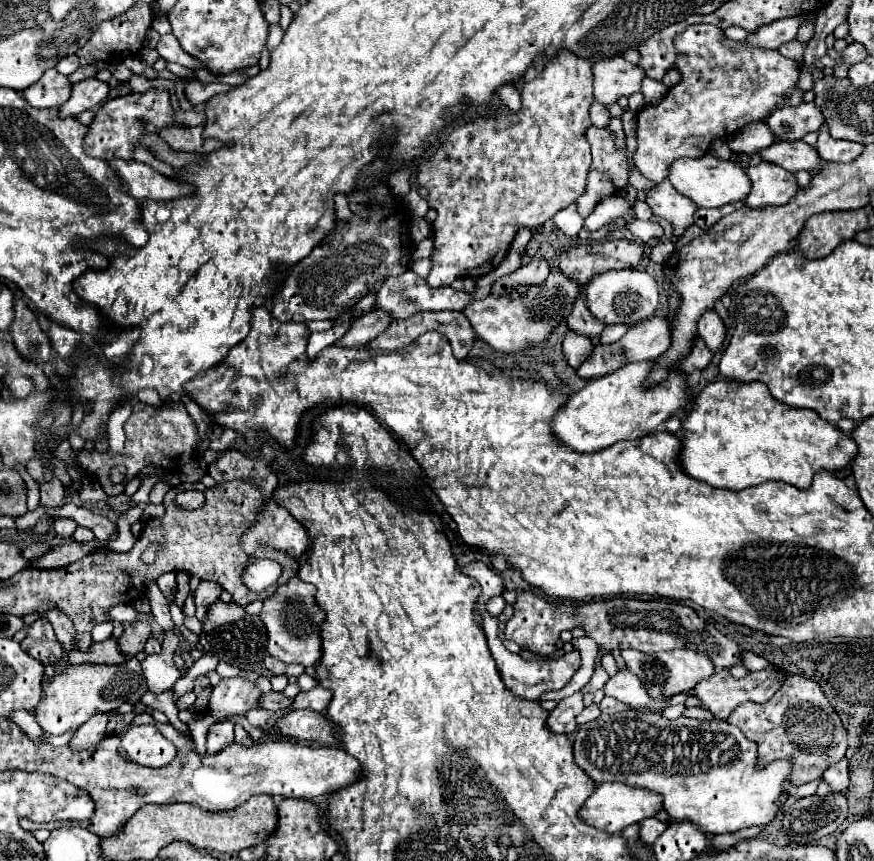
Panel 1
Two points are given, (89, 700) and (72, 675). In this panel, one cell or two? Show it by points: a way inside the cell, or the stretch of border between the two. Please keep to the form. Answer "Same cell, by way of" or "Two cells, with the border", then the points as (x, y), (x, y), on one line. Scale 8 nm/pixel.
Same cell, by way of (86, 684)

